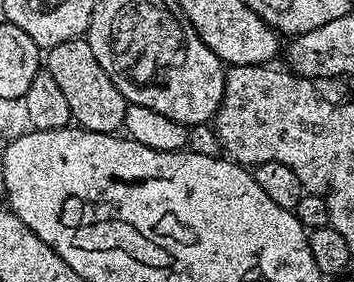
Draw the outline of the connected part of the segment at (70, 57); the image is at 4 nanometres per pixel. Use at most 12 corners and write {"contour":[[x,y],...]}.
{"contour":[[87,37],[46,54],[79,129],[116,134],[130,103]]}

